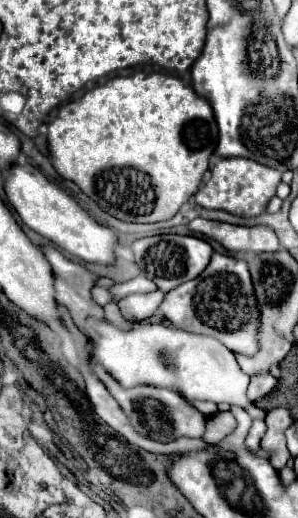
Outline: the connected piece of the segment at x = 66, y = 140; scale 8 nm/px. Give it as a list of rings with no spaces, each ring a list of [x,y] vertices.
[[[135,71],[129,77],[113,77],[79,99],[61,105],[55,121],[51,121],[47,129],[47,147],[55,171],[63,179],[79,185],[79,189],[105,213],[127,223],[157,223],[171,219],[197,191],[217,145],[217,127],[211,117],[211,107],[191,91],[185,79],[167,73]]]

